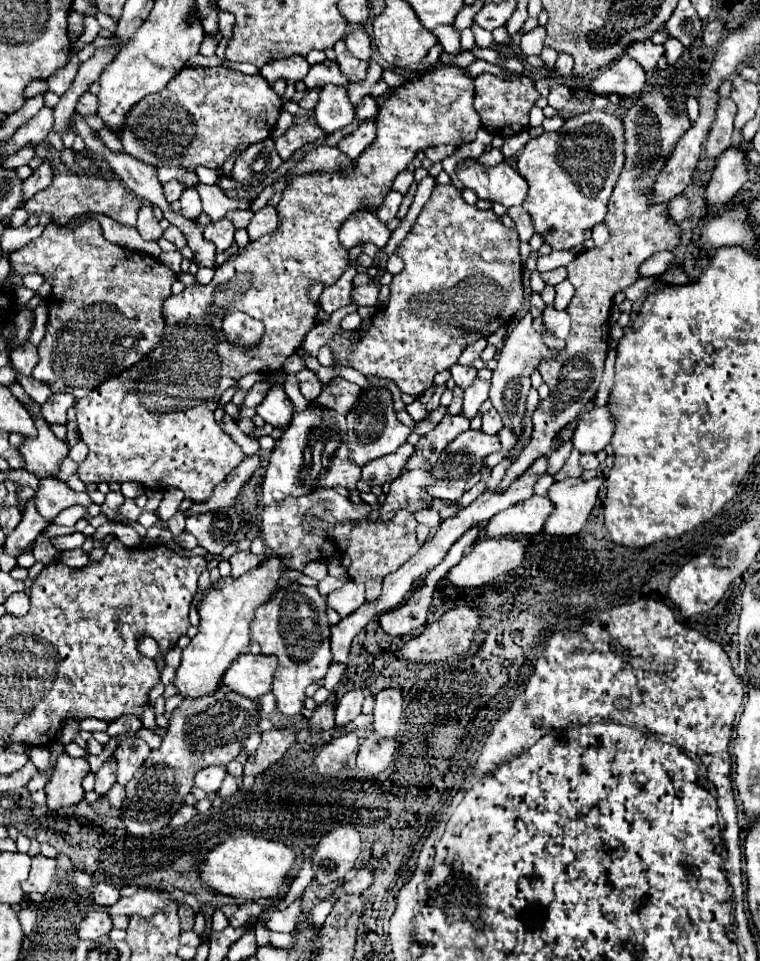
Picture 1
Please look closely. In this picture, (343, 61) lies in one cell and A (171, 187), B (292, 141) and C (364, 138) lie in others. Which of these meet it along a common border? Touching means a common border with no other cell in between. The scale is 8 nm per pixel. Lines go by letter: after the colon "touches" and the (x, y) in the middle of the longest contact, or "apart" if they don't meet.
A: apart
B: apart
C: apart

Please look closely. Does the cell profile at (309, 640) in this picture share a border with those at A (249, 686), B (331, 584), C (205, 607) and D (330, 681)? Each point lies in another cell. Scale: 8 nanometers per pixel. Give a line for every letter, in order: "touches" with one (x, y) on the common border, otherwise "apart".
A: touches (275, 668)
B: touches (320, 591)
C: touches (257, 610)
D: touches (326, 671)

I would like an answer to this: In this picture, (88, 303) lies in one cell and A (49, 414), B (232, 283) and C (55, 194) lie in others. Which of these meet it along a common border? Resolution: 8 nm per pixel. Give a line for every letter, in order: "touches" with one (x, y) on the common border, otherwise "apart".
A: touches (66, 392)
B: touches (142, 359)
C: touches (60, 224)

